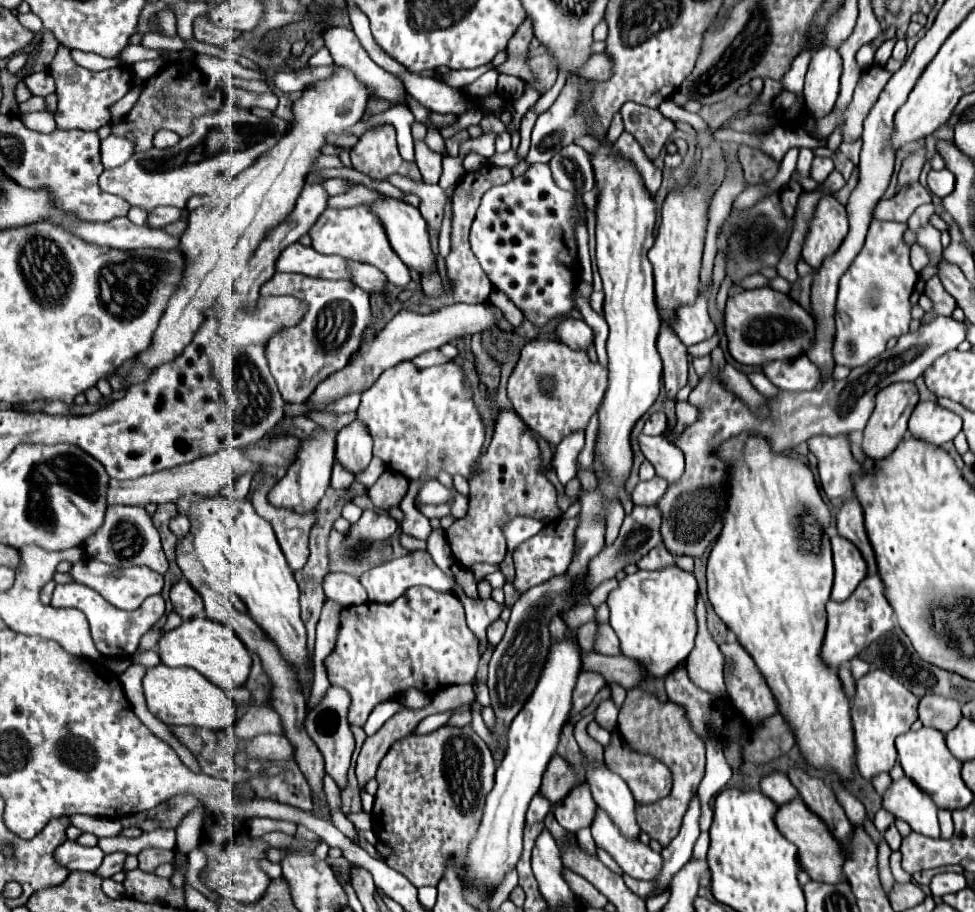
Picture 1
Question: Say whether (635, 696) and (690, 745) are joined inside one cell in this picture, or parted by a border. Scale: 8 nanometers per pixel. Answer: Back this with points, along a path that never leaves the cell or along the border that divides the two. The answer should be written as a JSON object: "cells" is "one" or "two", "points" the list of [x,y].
{"cells":"one","points":[[681,725]]}

